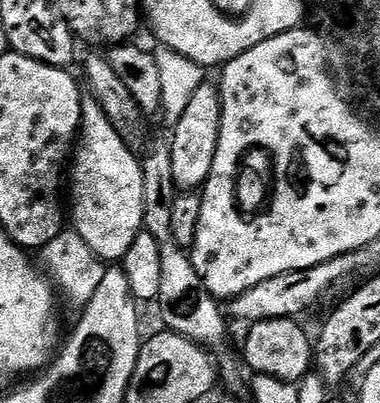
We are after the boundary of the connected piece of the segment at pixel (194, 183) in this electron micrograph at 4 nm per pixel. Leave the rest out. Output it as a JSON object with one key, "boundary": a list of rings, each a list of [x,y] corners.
{"boundary":[[[205,81],[198,85],[194,97],[190,97],[190,102],[186,104],[186,110],[182,117],[171,128],[172,140],[170,146],[170,169],[174,169],[174,181],[177,188],[184,193],[196,193],[203,188],[204,183],[210,177],[210,169],[214,169],[214,153],[218,153],[218,137],[220,136],[220,126],[222,125],[222,97],[219,86],[215,82]]]}

